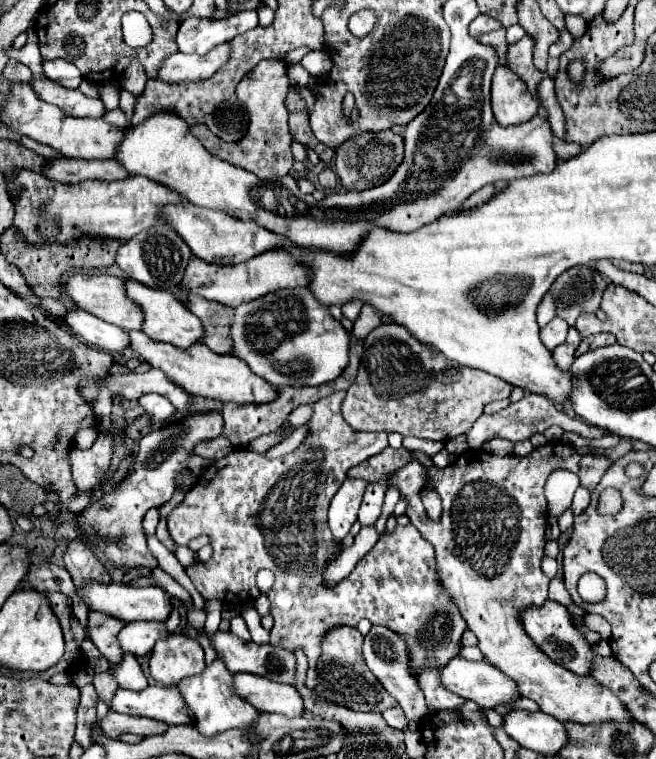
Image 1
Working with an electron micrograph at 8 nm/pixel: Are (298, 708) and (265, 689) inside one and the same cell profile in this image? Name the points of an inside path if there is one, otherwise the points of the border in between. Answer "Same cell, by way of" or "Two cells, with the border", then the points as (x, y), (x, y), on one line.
Same cell, by way of (276, 704)

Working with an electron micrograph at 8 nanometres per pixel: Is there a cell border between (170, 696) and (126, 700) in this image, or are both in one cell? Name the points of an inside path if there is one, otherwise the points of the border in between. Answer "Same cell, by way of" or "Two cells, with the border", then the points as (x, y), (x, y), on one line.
Same cell, by way of (157, 696), (131, 700)

